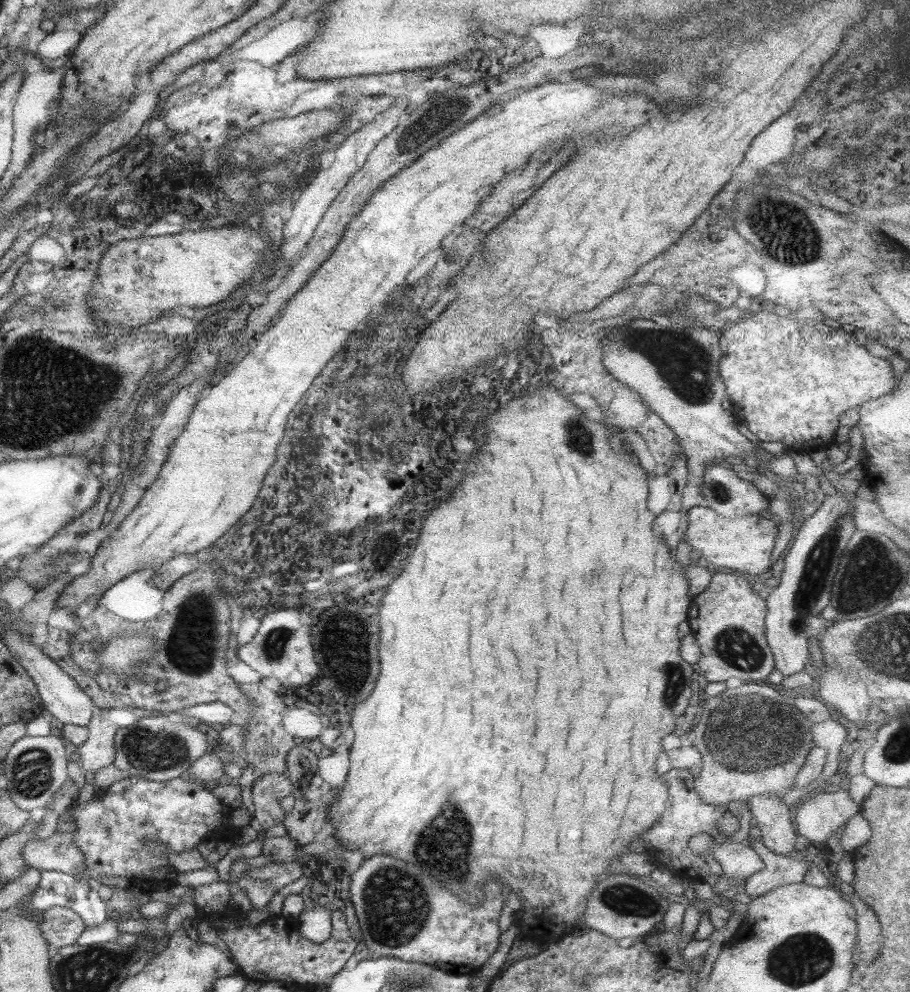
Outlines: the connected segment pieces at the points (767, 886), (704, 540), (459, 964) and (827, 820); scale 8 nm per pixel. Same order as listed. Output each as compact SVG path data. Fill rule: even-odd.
M761 842L748 845L763 861L763 869L745 880L745 893L755 898L787 884L802 883L808 862L800 855L780 855L770 852Z
M694 506L687 510L687 526L681 536L692 550L692 555L701 556L714 565L715 569L730 572L749 573L761 579L771 568L770 556L777 535L777 524L757 514L725 518L713 509Z
M373 855L363 859L363 864L351 874L348 891L363 944L369 950L403 962L442 966L451 973L471 974L481 968L500 944L497 918L504 892L499 886L493 878L485 878L481 888L483 901L475 906L443 890L417 866L389 855Z
M838 790L831 794L817 794L803 799L795 814L797 834L811 843L825 840L841 824L860 812L860 808L849 799L847 790Z

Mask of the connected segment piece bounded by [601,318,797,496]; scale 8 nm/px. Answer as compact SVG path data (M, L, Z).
M650 319L631 320L621 328L611 328L610 332L605 334L606 338L604 338L601 348L602 364L609 375L630 388L633 393L636 393L642 404L646 405L653 414L657 414L669 426L685 454L687 478L691 479L693 484L699 488L698 494L700 496L702 496L700 486L706 466L727 456L739 456L740 458L754 456L761 473L772 478L780 477L788 483L795 481L793 475L797 471L789 455L784 452L777 456L773 455L773 460L768 462L759 461L761 459L755 454L757 449L735 429L736 420L731 411L721 408L721 400L726 397L726 393L723 382L719 378L718 370L721 357L719 346L717 346L717 338L720 338L719 334L720 331L708 329L707 350L703 350L703 346L699 348L690 338L689 329L676 331L671 326L659 326Z

